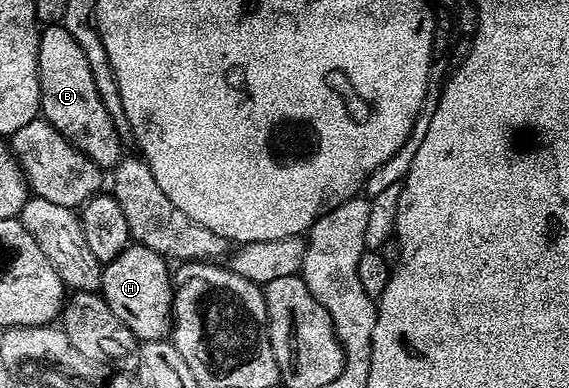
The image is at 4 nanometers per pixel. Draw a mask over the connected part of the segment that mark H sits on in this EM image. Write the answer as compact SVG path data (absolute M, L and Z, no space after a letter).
M131 242L120 253L120 257L103 266L100 294L112 313L116 313L116 317L120 317L120 321L124 321L128 329L132 329L139 341L162 341L171 334L174 284L172 267L165 255Z

